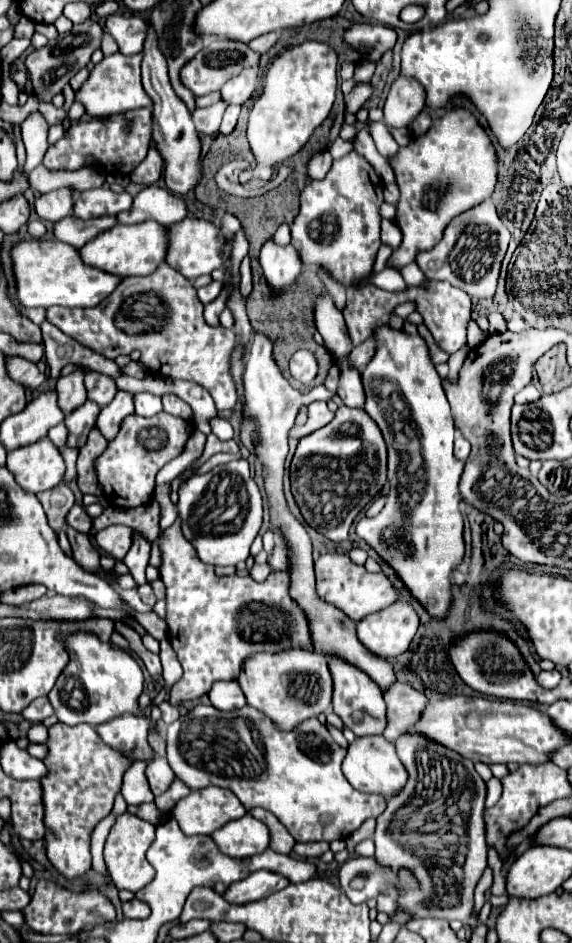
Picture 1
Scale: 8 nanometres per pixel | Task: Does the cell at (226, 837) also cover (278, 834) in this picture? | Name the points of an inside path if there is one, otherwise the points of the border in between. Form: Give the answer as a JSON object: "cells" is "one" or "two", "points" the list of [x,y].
{"cells":"two","points":[[251,812],[251,816],[254,816],[256,819],[262,820],[266,824],[266,827],[268,827],[270,834],[269,848]]}

